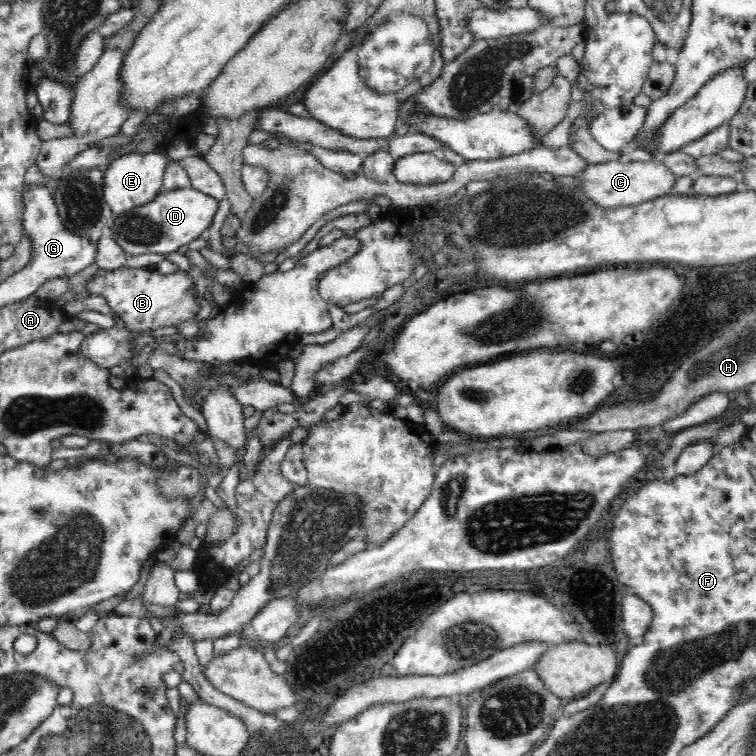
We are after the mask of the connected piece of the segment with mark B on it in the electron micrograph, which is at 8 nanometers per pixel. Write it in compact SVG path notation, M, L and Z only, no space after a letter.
M99 268L88 280L86 294L102 295L108 304L124 319L124 325L136 332L158 330L165 326L181 325L186 319L193 319L200 306L196 303L196 286L188 271L176 270L161 274L156 268L118 268L112 271Z

